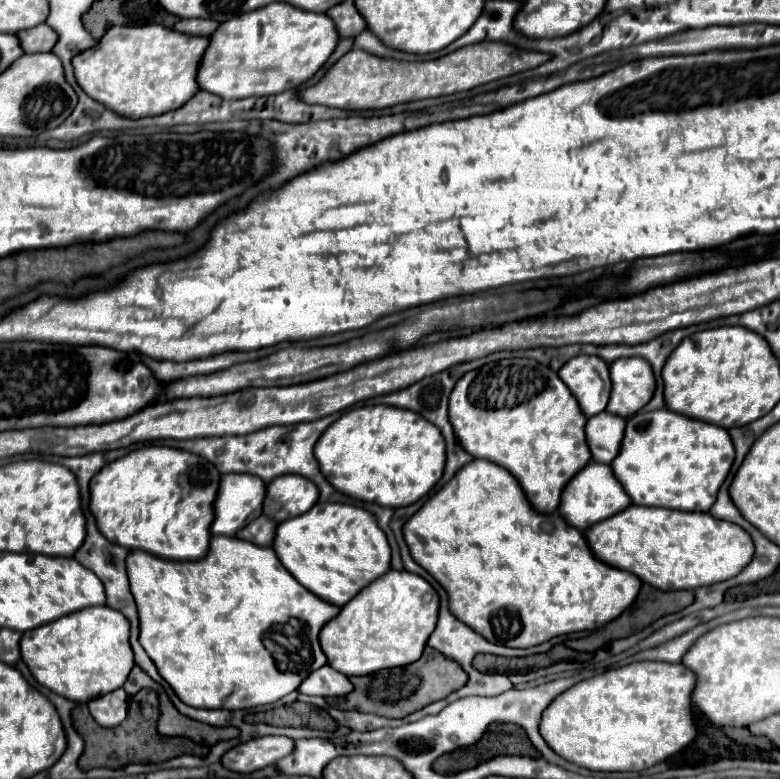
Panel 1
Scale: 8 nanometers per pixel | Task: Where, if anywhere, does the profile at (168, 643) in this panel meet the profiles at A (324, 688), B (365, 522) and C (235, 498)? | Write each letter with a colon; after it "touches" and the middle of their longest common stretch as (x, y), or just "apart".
A: touches (309, 675)
B: touches (299, 581)
C: touches (225, 535)

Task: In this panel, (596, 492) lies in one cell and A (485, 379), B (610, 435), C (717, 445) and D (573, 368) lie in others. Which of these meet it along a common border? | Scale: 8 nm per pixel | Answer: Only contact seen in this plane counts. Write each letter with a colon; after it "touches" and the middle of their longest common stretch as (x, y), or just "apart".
A: touches (569, 482)
B: touches (601, 462)
C: touches (621, 484)
D: apart

